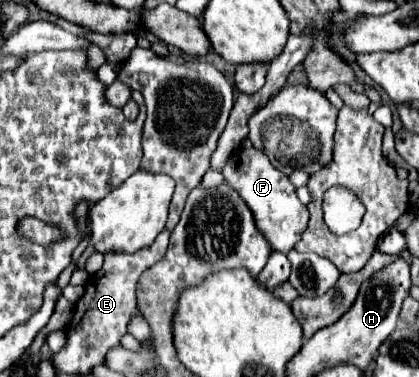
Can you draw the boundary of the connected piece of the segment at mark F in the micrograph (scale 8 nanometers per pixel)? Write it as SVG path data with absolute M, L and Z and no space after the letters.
M245 140L243 146L231 156L227 166L223 168L223 176L225 176L225 184L235 188L239 196L245 200L245 204L253 212L257 228L263 232L271 248L275 252L289 254L295 248L295 244L301 240L301 234L305 232L309 222L309 210L297 198L295 186L289 182L289 178L283 172L275 170L267 160L267 156L263 156L263 152L251 148L249 140Z

